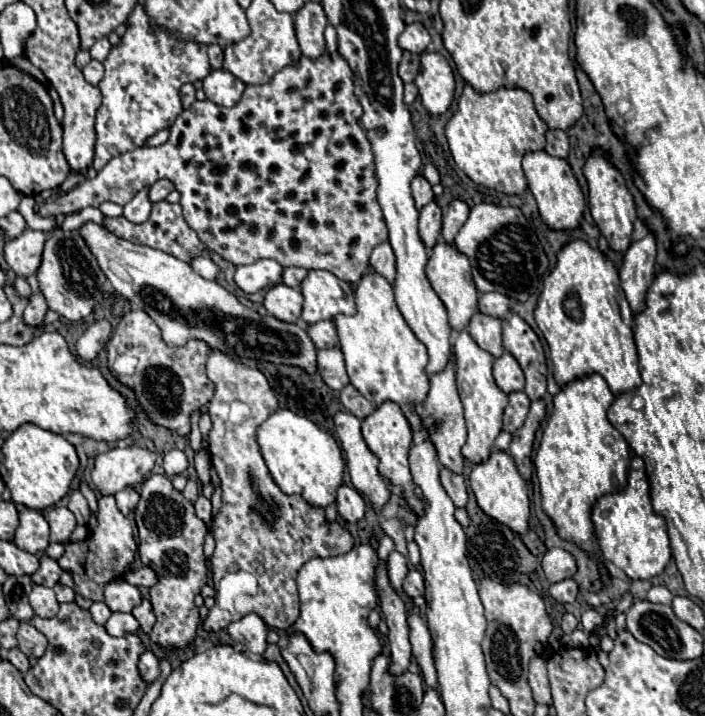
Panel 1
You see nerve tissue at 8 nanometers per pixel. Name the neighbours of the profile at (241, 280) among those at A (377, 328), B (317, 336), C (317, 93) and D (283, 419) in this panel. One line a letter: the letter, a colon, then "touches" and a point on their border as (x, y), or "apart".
A: apart
B: apart
C: touches (262, 258)
D: apart

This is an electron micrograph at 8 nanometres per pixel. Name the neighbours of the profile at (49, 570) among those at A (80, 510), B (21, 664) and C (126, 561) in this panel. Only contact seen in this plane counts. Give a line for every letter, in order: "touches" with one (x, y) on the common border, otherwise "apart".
A: apart
B: apart
C: touches (59, 566)

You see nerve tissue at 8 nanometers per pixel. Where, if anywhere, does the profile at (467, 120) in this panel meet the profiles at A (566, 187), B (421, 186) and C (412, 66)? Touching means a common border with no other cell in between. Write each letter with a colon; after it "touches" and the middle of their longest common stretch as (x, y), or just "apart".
A: touches (522, 166)
B: apart
C: apart

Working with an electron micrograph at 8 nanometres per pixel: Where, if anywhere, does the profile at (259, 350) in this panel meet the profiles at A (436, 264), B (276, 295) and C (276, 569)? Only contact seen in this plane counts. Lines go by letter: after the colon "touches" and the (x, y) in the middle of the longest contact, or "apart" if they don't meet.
A: apart
B: touches (282, 320)
C: touches (226, 354)

